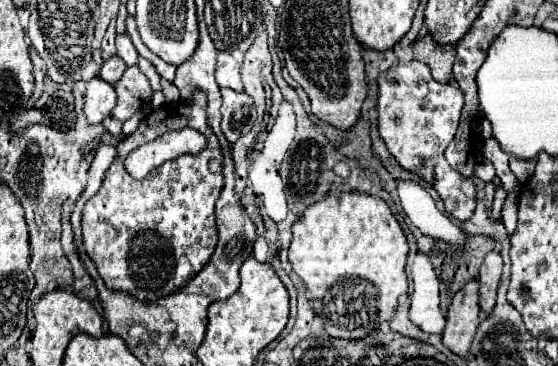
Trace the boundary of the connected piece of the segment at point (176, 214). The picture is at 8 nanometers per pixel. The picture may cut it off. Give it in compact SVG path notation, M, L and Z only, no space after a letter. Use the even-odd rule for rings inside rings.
M195 92L193 102L177 102L153 110L131 136L125 136L117 144L117 157L105 172L103 186L85 204L81 216L85 250L95 262L107 288L123 290L143 302L153 302L175 292L173 272L181 256L187 256L195 272L199 272L209 262L217 246L213 206L221 194L225 176L221 170L221 146L211 126L207 124L205 110L205 94ZM187 126L205 134L209 140L209 146L199 156L185 154L169 160L143 180L135 180L127 172L125 158L133 148ZM211 160L217 160L219 172L209 170Z

